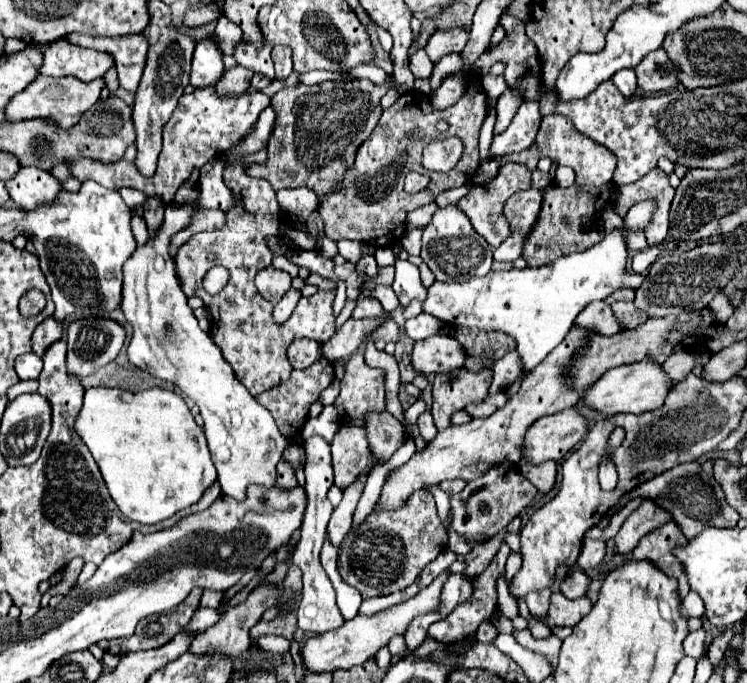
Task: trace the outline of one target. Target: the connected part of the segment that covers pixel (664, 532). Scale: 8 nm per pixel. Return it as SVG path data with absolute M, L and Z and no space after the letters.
M667 522L665 526L649 532L643 540L639 540L637 548L625 556L615 556L607 562L605 570L613 570L615 566L623 564L629 558L635 560L651 560L655 566L659 566L667 576L673 576L679 580L679 594L681 598L689 592L687 586L687 574L683 574L683 564L679 558L675 558L675 548L683 548L687 544L687 538L679 530L677 522Z

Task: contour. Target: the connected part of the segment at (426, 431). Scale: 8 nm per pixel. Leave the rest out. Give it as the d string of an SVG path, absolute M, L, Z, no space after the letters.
M430 411L423 412L418 417L416 424L420 430L421 435L428 442L433 440L433 438L435 438L438 433Z

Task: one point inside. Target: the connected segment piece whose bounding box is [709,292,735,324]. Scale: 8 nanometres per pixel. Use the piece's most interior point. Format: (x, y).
(721, 304)

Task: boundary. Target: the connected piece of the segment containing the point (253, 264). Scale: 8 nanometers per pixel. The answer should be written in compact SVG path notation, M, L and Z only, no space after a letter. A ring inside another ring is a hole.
M247 166L227 168L223 172L223 180L237 206L227 212L227 224L221 230L197 233L178 249L175 257L176 274L181 282L181 290L187 296L199 296L205 302L213 322L219 326L219 330L213 330L211 336L221 348L225 360L233 366L235 376L253 396L259 396L261 392L279 386L279 382L289 378L293 368L287 358L287 348L293 340L308 338L325 342L333 335L336 291L318 291L309 297L302 297L291 318L285 324L277 324L271 316L271 302L267 302L255 290L255 274L271 266L273 252L267 248L265 236L277 234L277 228L285 216L277 206L275 190L263 178L249 178ZM209 264L221 264L231 274L231 284L227 284L217 296L209 296L201 286Z

